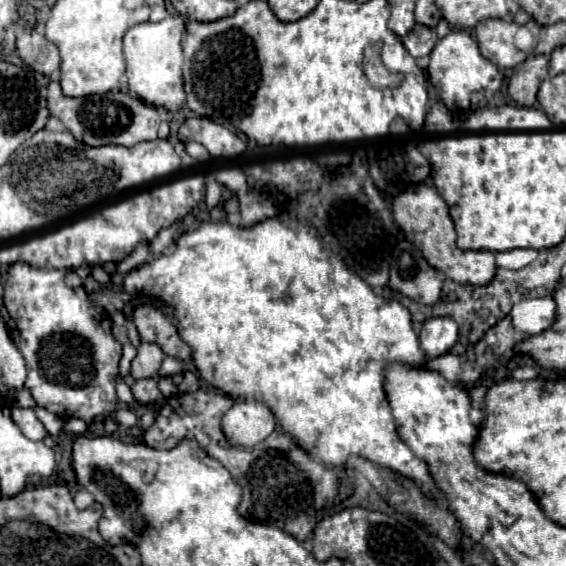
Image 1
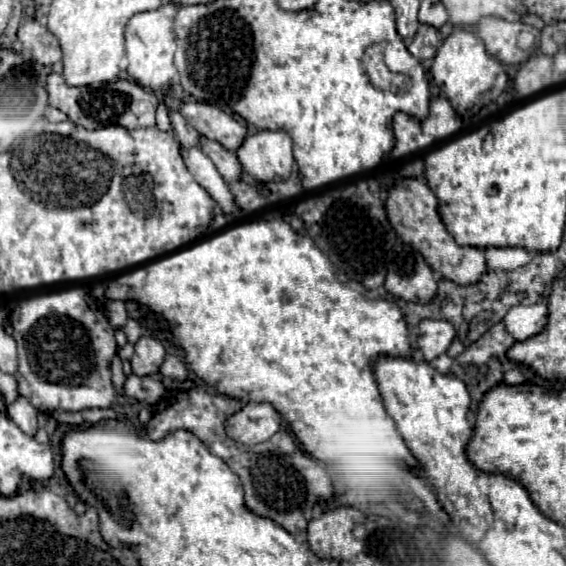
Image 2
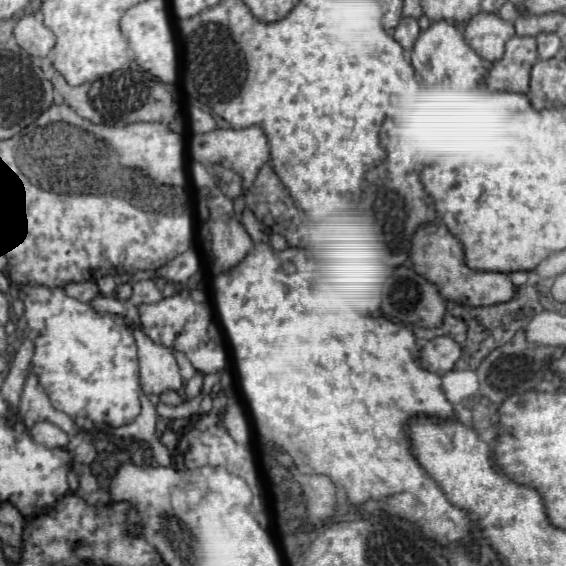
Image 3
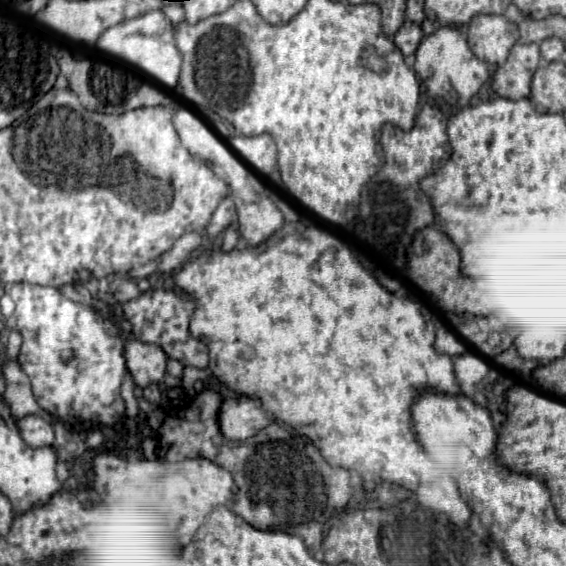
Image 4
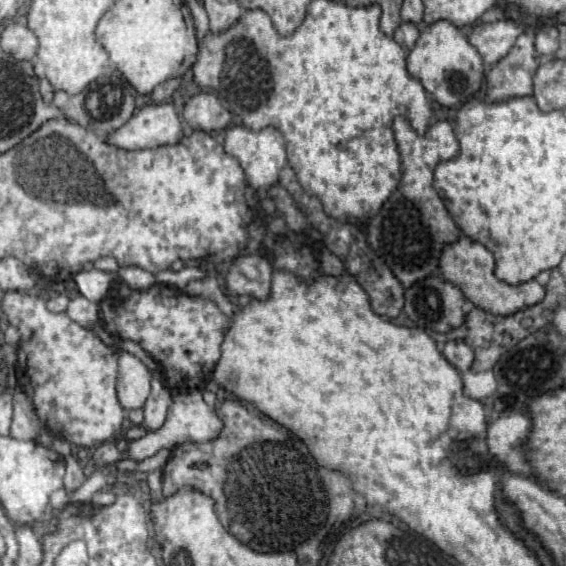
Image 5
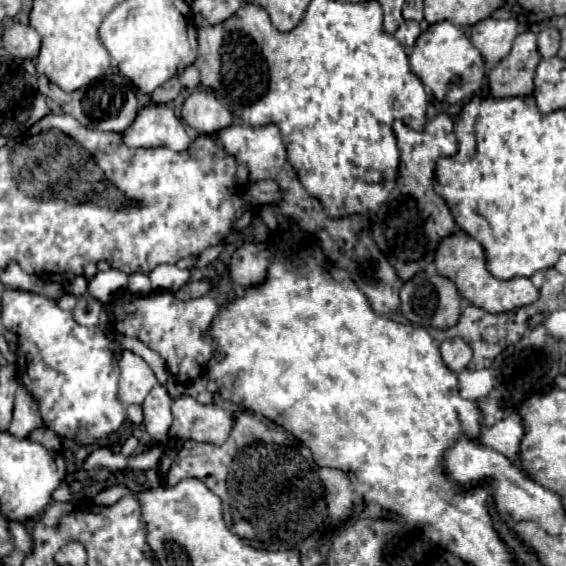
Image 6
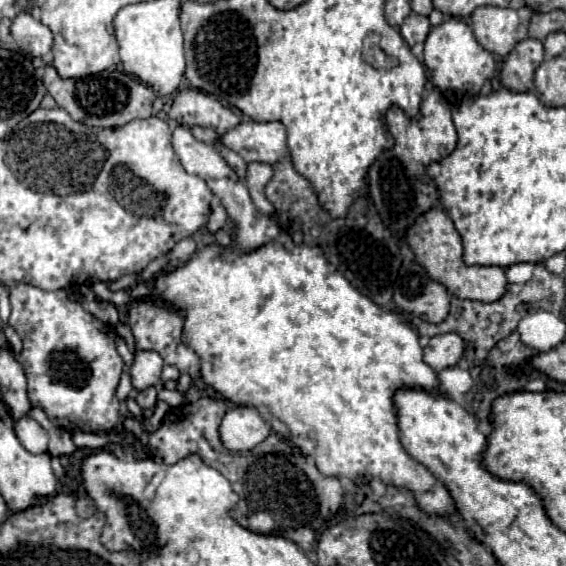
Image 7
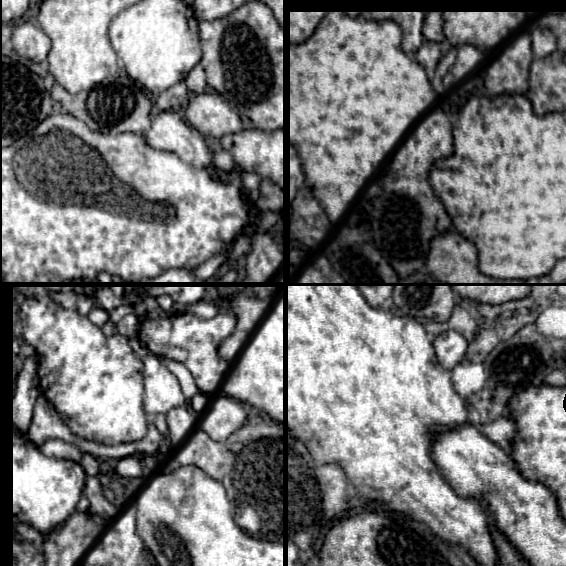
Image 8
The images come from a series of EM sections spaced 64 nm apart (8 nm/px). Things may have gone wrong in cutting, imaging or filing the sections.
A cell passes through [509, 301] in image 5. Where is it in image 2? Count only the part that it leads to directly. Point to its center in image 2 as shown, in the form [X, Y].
[413, 210]

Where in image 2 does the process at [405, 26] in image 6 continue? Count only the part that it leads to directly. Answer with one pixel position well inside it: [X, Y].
[428, 40]

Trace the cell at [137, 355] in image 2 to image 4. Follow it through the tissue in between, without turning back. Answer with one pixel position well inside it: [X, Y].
[146, 362]

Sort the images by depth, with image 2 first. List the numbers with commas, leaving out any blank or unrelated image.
2, 1, 7, 4, 3, 8, 6, 5

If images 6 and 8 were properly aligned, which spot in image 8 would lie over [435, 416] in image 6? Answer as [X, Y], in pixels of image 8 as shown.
[433, 412]

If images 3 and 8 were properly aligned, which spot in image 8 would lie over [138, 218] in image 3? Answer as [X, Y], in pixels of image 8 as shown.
[131, 229]

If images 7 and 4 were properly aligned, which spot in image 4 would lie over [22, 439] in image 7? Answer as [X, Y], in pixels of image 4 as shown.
[24, 435]

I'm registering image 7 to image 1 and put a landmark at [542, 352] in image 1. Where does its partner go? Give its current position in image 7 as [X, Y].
[545, 367]

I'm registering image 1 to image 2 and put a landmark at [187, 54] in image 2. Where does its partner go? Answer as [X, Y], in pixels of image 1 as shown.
[190, 73]

